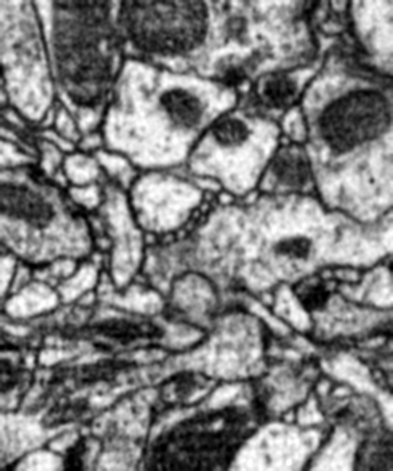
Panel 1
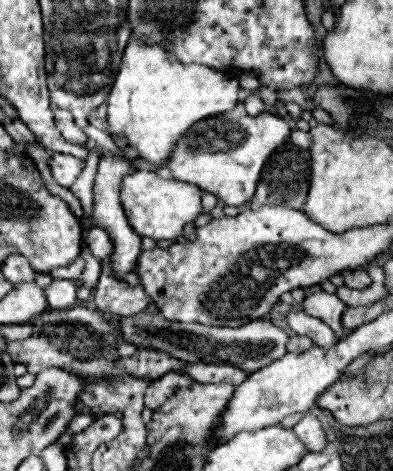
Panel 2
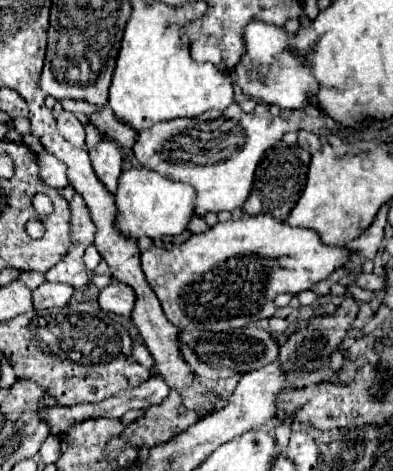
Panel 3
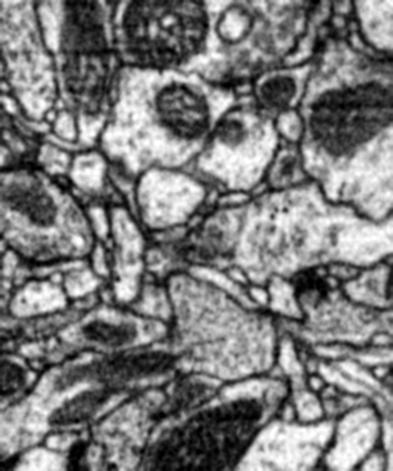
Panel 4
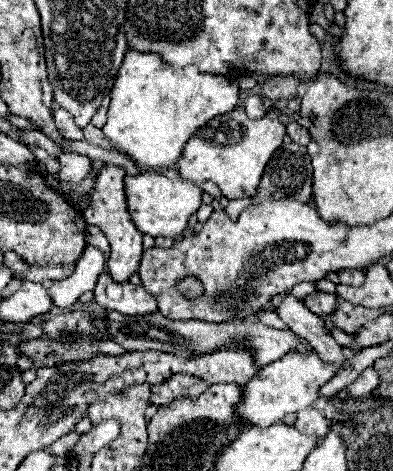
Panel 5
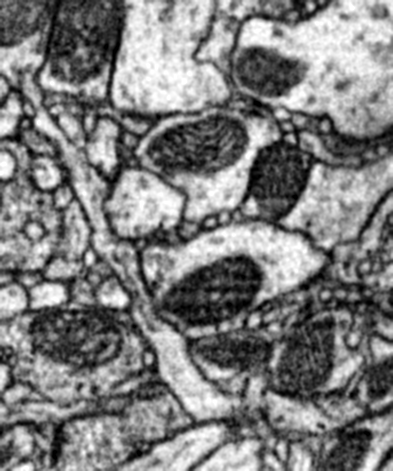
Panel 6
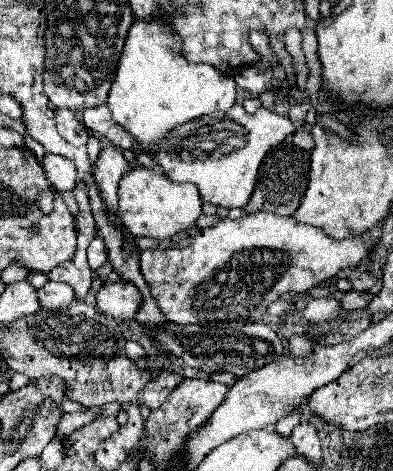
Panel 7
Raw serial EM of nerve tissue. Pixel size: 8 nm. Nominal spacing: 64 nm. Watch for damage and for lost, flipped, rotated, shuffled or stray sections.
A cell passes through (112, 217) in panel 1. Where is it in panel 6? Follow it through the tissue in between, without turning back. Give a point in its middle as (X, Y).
(102, 144)

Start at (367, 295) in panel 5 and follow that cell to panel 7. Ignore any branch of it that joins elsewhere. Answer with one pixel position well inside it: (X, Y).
(353, 301)

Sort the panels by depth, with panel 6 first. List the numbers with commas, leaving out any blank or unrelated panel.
6, 3, 7, 2, 5, 1, 4

